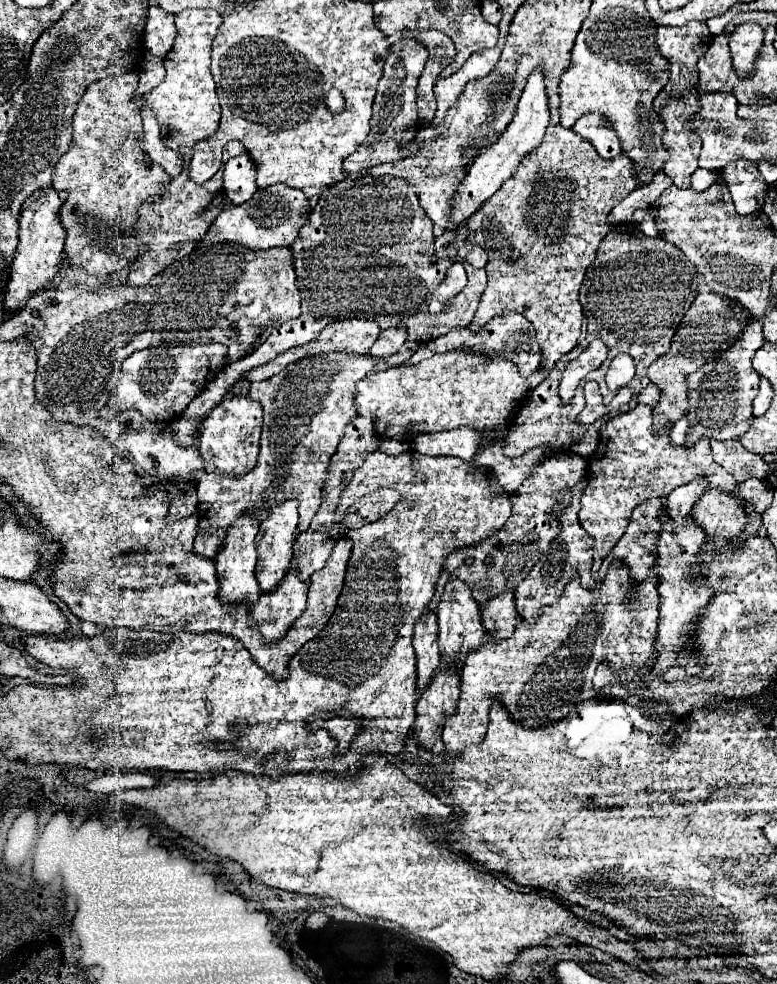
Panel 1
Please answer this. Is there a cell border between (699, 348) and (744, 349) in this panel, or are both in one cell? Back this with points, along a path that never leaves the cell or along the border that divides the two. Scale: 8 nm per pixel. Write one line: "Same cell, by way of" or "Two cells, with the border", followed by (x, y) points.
Two cells, with the border (687, 414), (690, 408), (687, 378), (700, 367), (707, 365), (712, 359), (718, 358), (723, 350), (734, 346), (742, 331), (753, 320)

